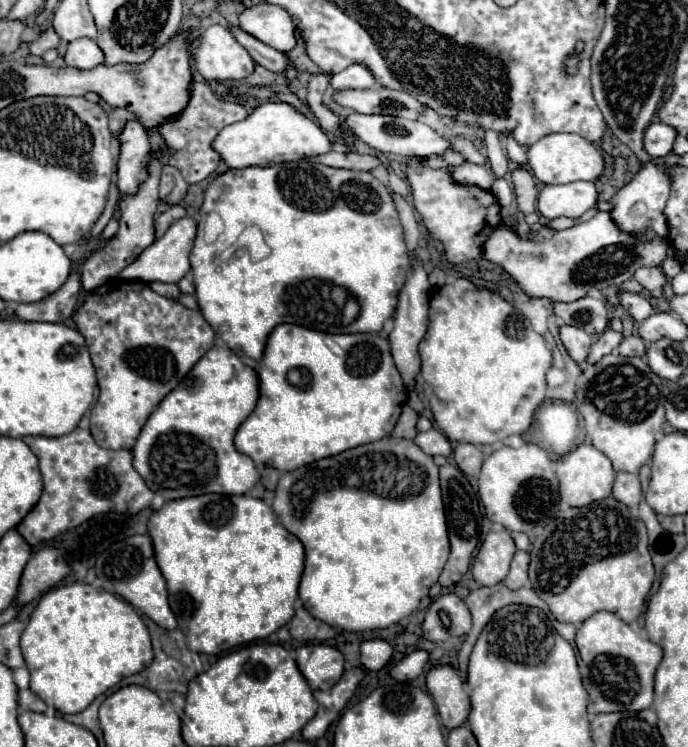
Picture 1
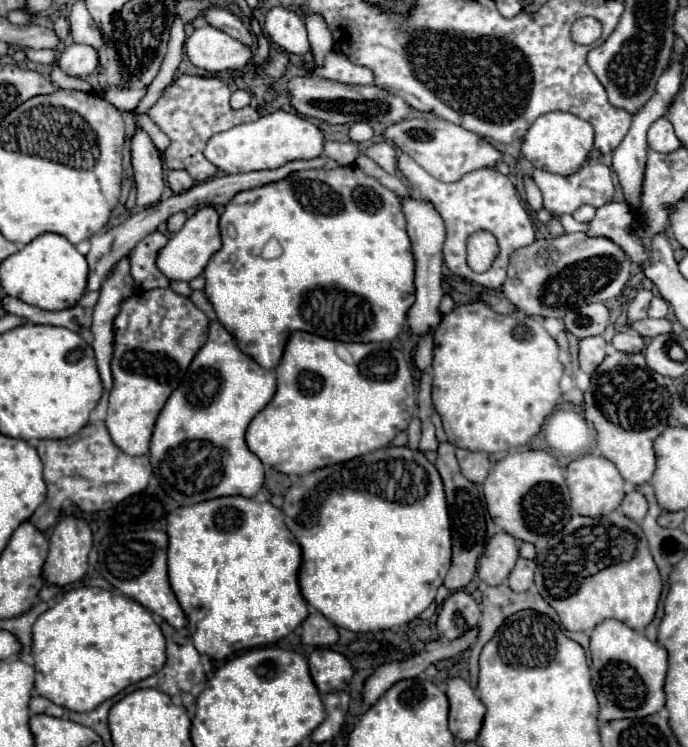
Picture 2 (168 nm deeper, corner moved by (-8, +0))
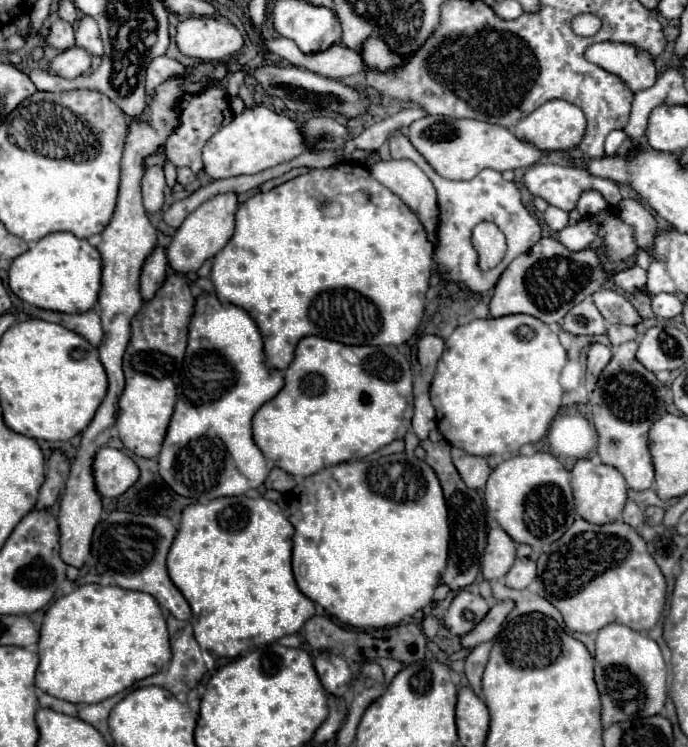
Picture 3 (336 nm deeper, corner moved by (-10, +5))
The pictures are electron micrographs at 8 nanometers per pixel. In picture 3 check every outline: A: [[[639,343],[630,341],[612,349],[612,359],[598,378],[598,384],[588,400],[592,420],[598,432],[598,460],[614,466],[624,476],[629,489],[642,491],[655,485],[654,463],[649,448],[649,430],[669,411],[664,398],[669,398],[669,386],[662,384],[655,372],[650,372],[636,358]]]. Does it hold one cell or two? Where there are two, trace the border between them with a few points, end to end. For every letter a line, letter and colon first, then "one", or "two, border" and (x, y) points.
A: one

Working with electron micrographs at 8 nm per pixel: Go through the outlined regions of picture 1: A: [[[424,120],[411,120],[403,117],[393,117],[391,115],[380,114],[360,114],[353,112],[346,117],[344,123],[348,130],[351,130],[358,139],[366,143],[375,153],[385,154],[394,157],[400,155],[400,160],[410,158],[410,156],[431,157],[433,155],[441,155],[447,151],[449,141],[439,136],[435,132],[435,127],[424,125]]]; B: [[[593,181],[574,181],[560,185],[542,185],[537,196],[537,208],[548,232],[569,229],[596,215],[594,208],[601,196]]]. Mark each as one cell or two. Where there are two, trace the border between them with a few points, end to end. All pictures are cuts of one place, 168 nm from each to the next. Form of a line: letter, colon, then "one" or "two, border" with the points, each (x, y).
A: one
B: two, border (593, 208), (591, 207), (576, 218), (556, 216), (544, 221)

